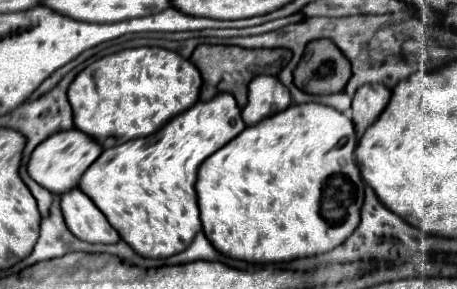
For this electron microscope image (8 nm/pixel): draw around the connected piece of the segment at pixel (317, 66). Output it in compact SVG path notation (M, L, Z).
M312 40L298 68L294 70L294 84L310 94L334 94L344 90L350 80L350 62L332 40Z

